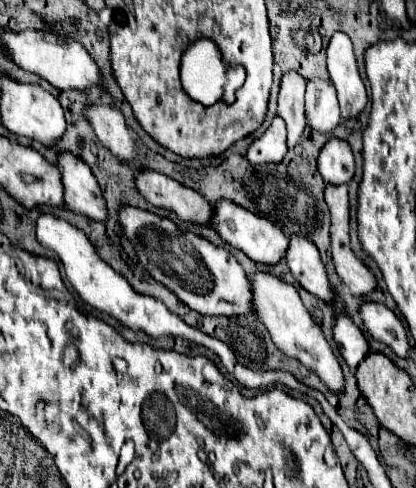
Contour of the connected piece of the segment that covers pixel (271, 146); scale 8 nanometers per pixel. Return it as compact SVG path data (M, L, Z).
M274 117L272 125L264 131L262 137L254 139L248 149L248 161L252 165L260 163L278 163L286 155L286 125L280 117Z

